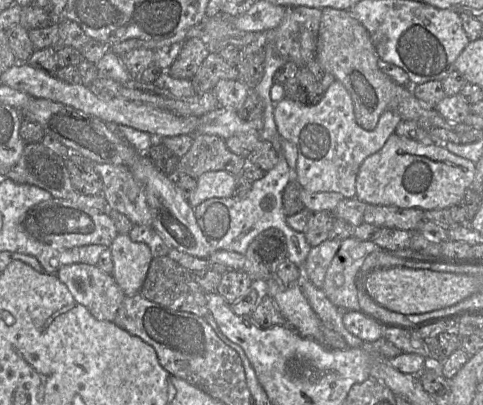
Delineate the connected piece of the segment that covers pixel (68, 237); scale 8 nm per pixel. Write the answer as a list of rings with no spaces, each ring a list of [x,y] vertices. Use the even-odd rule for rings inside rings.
[[[56,198],[30,208],[24,220],[24,228],[33,239],[57,249],[71,249],[86,245],[103,245],[110,248],[119,234],[115,224],[106,213]]]

